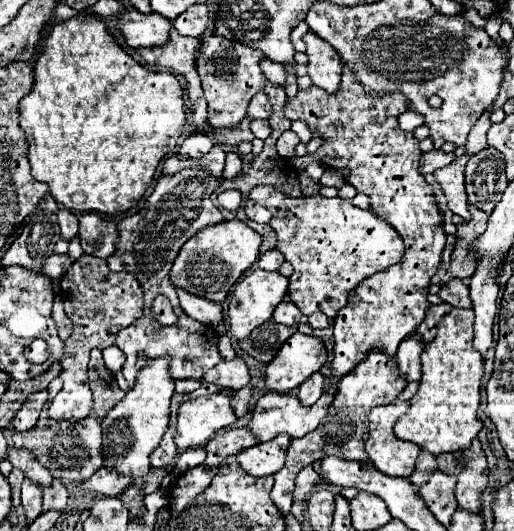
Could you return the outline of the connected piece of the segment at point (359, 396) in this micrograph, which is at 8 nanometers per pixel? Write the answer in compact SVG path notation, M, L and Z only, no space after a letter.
M370 353L370 357L366 357L352 373L348 373L348 377L344 377L338 383L334 401L328 407L328 415L322 419L318 429L314 429L312 433L308 433L300 439L294 439L290 443L290 447L286 451L286 463L274 475L276 483L272 489L272 501L276 503L276 507L284 515L290 511L296 473L302 467L306 467L314 461L320 461L326 455L336 455L342 459L352 459L362 465L368 465L370 459L364 451L364 443L368 439L368 415L376 405L392 403L404 387L406 387L406 381L396 373L396 361L394 359L388 361L388 357L384 357L382 353Z

